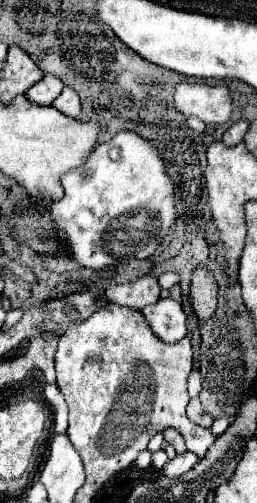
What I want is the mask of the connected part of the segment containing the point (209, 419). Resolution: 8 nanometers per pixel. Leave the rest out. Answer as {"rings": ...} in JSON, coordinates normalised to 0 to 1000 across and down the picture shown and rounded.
{"rings":[[[743,791],[735,807],[728,807],[728,823],[735,823],[735,835],[790,847],[790,851],[813,851],[829,843],[829,827],[798,819],[790,803],[774,799],[774,791]]]}

